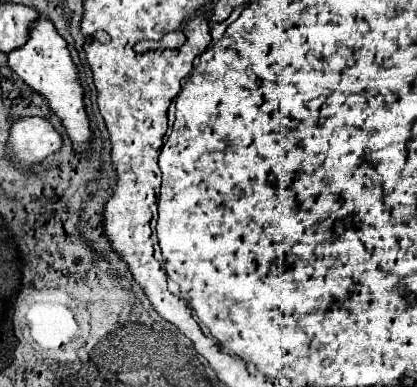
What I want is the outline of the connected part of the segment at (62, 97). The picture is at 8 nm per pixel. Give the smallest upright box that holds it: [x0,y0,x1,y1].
[7,14,91,152]

